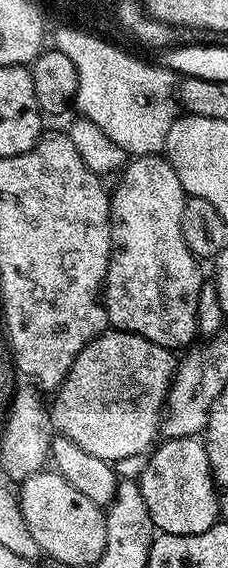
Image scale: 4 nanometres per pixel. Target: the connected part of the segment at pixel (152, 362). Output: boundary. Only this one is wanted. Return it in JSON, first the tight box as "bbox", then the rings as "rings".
{"bbox":[50,330,177,462],"rings":[[[119,330],[101,332],[74,358],[66,378],[54,393],[56,401],[53,404],[51,401],[50,416],[59,435],[70,438],[70,442],[78,442],[86,454],[109,462],[128,460],[131,456],[143,457],[157,443],[156,432],[158,436],[162,428],[162,413],[177,365],[172,356],[169,349],[141,336]]]}

